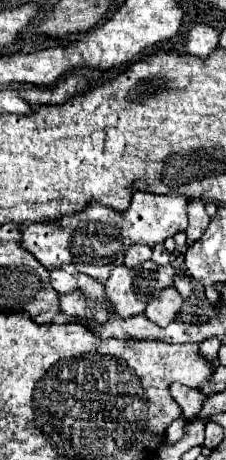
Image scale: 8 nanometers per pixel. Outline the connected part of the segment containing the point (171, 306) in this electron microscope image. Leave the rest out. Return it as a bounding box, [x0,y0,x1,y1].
[144,288,184,326]

